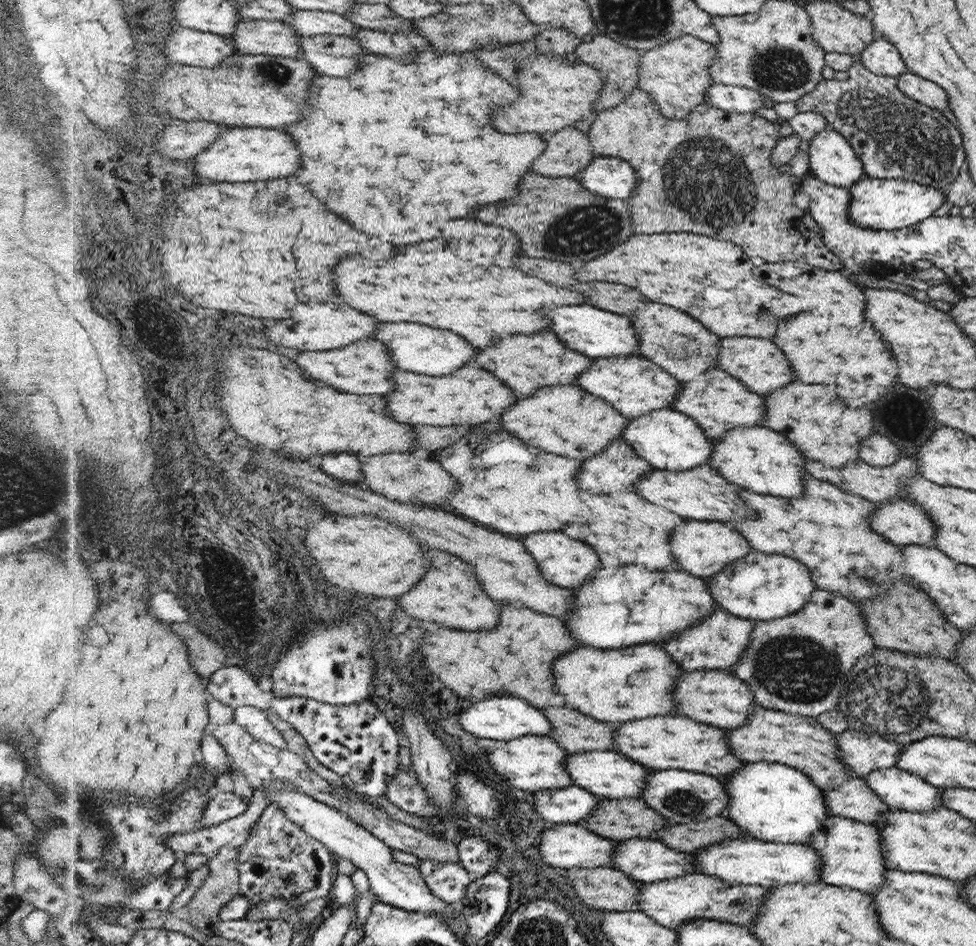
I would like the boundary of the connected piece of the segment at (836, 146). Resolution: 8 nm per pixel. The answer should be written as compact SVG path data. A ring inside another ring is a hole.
M823 130L805 143L805 151L809 154L812 175L832 186L850 190L866 177L859 155L839 131Z

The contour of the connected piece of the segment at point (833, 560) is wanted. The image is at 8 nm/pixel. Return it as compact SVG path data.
M814 477L808 478L805 486L805 494L798 498L741 490L742 498L757 512L757 516L736 518L732 526L744 534L754 548L752 551L794 558L808 568L818 590L842 592L846 598L870 598L872 580L876 582L876 566L880 564L894 568L894 580L916 584L902 572L902 550L871 530L871 514L877 507L875 502Z

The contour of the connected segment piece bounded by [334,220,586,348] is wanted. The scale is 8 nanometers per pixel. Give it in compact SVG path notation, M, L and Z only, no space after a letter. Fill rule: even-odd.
M448 220L442 238L406 246L406 250L400 250L394 258L386 262L370 260L364 256L350 256L334 268L334 274L338 280L338 294L346 300L346 304L368 316L376 316L382 322L424 322L426 326L456 330L456 334L464 334L464 338L468 338L472 346L484 348L492 340L506 338L512 334L532 334L548 330L548 318L538 312L546 306L574 306L582 304L582 300L586 302L586 296L582 298L582 294L578 292L556 288L540 278L526 276L524 272L514 268L514 258L518 256L518 250L520 238L516 238L516 234L506 228L476 220ZM432 256L440 256L442 262L434 266Z

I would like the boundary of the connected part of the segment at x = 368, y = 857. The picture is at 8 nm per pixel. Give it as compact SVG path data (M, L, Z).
M283 789L271 796L271 802L278 803L288 816L302 826L316 840L328 846L332 855L343 856L362 869L368 877L371 892L383 903L391 904L409 911L441 912L446 918L460 916L461 904L444 902L433 895L419 869L412 865L397 862L392 857L392 849L376 835L367 832L338 809L317 801L304 791Z

